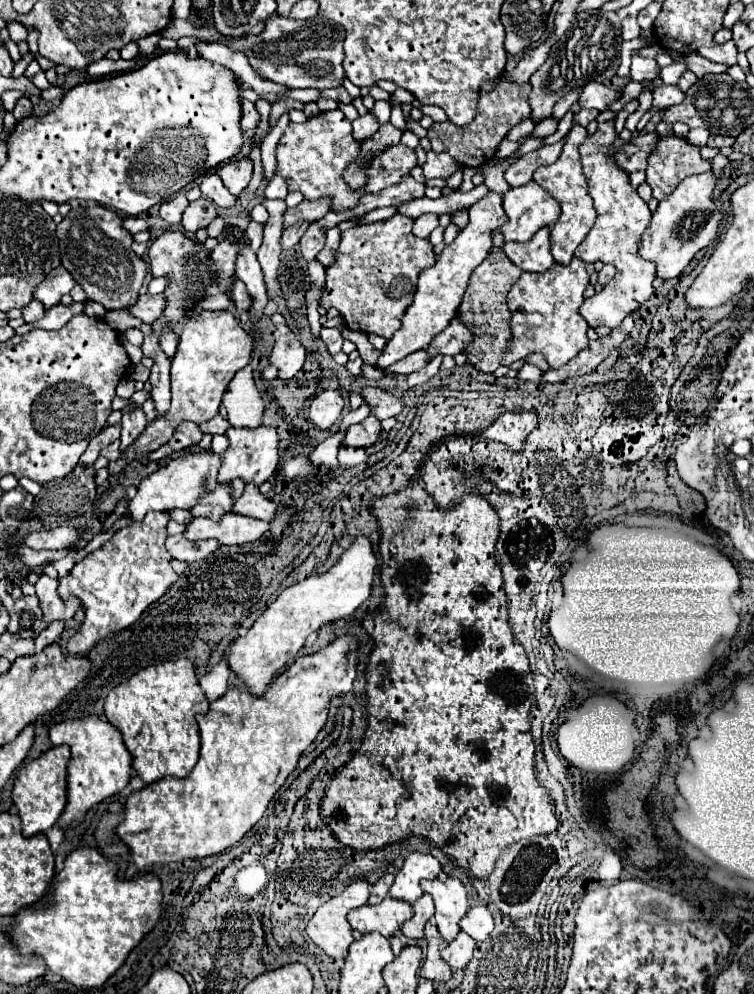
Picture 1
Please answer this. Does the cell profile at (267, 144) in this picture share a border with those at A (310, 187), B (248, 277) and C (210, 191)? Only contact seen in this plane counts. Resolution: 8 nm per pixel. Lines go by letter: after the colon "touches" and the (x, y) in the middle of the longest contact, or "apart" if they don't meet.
A: touches (275, 148)
B: apart
C: apart

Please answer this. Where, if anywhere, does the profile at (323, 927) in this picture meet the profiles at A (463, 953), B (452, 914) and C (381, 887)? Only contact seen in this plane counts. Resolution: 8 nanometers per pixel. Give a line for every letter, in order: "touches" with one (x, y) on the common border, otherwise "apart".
A: apart
B: apart
C: touches (369, 893)

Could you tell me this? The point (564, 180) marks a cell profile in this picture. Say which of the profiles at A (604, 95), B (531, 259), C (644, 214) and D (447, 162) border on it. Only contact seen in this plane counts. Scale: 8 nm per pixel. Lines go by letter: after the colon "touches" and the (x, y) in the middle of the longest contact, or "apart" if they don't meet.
A: apart
B: touches (550, 246)
C: touches (587, 193)
D: apart

